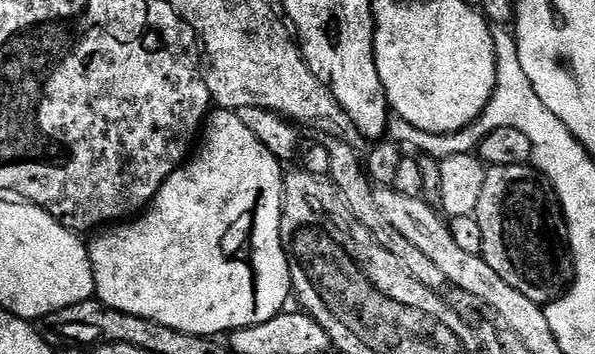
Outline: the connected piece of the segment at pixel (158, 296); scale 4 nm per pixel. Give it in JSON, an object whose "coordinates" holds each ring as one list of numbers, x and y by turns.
{"coordinates":[[216,110,207,117,206,123,202,128,202,135,198,140,198,147,195,149,194,155,183,166,174,170,174,174,170,174,170,178,166,178,166,182,158,190,158,194,152,199,152,203,144,209,143,213,137,215,131,222,117,223,115,226,109,227,107,230,101,231,100,236,96,241,91,241,88,249,88,257,92,263,92,273,94,274,94,282,96,283,95,299,101,300,106,306,110,306,114,310,122,310,126,314,134,314,138,318,150,318,154,322,162,322,162,326,170,326,170,330,182,330,186,334,191,336,206,336,209,338,219,337,219,332,225,332,225,334,231,334,237,332,240,328,246,326,258,326,262,322,270,322,274,317,279,316,281,312,285,311,286,305,284,304,293,295,294,289,292,287,292,279,290,278,290,270,288,269,288,259,284,253,284,247,282,246,282,238,280,237,280,223,282,222,282,202,284,201,284,177,286,175,281,161,274,158,274,154,270,154,270,150,266,150,266,146,262,146,262,142,258,142,258,138,254,138,254,134,243,124,239,111,236,110]]}

